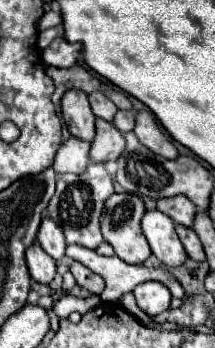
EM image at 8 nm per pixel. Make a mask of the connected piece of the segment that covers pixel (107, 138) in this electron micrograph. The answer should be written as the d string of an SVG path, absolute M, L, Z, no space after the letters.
M96 119L96 137L90 149L92 161L102 161L102 163L114 161L122 155L124 147L126 147L124 135L110 121Z

